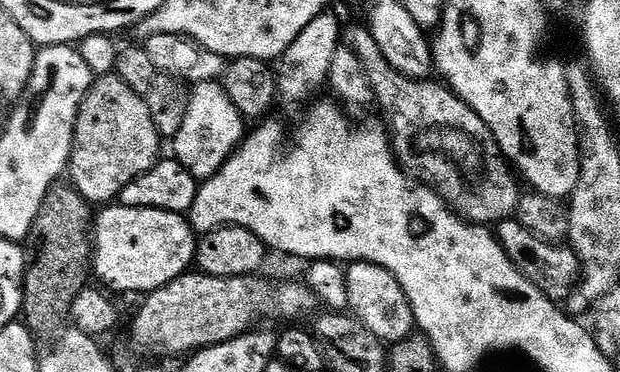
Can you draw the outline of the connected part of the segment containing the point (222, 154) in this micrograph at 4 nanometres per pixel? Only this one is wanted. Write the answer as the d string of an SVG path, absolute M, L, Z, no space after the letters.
M218 80L193 85L188 102L188 118L184 118L180 134L172 137L173 159L179 160L194 175L195 180L211 180L230 161L230 155L242 143L248 132L245 126L240 110L232 106L232 98L228 98Z

